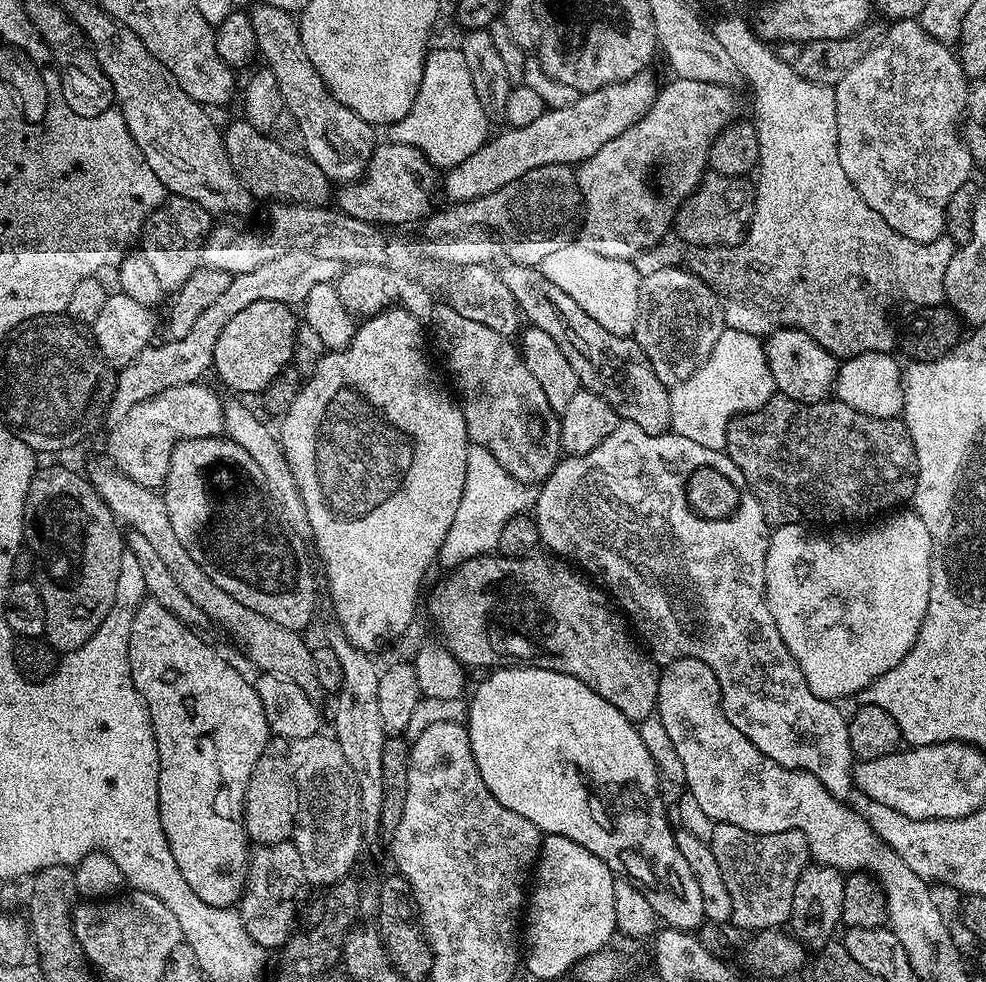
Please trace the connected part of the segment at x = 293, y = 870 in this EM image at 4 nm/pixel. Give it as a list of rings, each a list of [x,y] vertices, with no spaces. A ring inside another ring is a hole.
[[[291,839],[257,847],[251,853],[244,891],[238,901],[240,917],[252,939],[266,950],[279,949],[297,927],[296,911],[308,891],[306,870],[302,870],[302,858],[298,858],[298,850]]]

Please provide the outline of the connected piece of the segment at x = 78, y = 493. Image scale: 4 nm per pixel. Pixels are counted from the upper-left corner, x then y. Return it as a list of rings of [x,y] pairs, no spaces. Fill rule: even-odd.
[[[56,464],[53,468],[41,467],[37,471],[35,478],[30,482],[30,490],[26,498],[26,506],[24,507],[25,525],[44,524],[40,528],[40,533],[36,536],[36,548],[34,547],[34,555],[36,558],[36,574],[34,583],[36,589],[42,594],[42,606],[46,606],[46,626],[44,627],[43,639],[48,641],[48,645],[55,648],[61,654],[71,654],[77,652],[83,644],[89,640],[102,626],[102,622],[106,618],[106,614],[110,614],[110,606],[114,606],[114,590],[118,587],[118,570],[122,563],[122,554],[126,550],[126,540],[120,536],[121,525],[118,523],[111,510],[106,506],[106,502],[98,493],[96,487],[88,481],[87,475],[75,472],[72,468],[63,468],[62,465]]]

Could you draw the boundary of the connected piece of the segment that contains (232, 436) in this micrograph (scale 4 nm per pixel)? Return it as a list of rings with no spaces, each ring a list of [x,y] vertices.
[[[232,398],[224,404],[224,432],[227,439],[233,440],[242,450],[254,458],[260,467],[260,475],[264,477],[265,485],[269,492],[272,493],[279,509],[284,514],[288,525],[292,527],[293,532],[304,534],[308,532],[308,519],[306,518],[306,506],[300,497],[300,491],[297,490],[294,482],[294,474],[290,470],[290,462],[286,462],[284,448],[280,445],[277,433],[272,432],[263,424],[265,421],[259,415],[255,416],[250,409],[244,404],[239,404],[239,399]]]

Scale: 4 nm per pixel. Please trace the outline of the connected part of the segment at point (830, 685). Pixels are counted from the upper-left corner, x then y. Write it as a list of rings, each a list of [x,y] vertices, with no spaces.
[[[900,510],[884,519],[876,522],[881,522],[881,524],[876,524],[873,528],[866,529],[865,532],[852,532],[849,536],[836,536],[833,540],[827,540],[824,536],[815,536],[812,533],[815,531],[809,530],[802,524],[782,524],[771,533],[768,542],[768,553],[766,554],[766,566],[764,567],[764,593],[766,594],[766,602],[770,606],[770,614],[774,618],[774,626],[778,626],[778,634],[782,634],[782,642],[786,642],[786,650],[790,650],[790,654],[798,662],[798,666],[802,670],[802,674],[806,678],[810,690],[814,690],[814,694],[818,694],[818,698],[822,698],[823,700],[841,702],[840,700],[846,699],[847,696],[855,697],[863,688],[868,688],[870,682],[874,682],[879,676],[886,674],[886,670],[894,670],[894,666],[898,666],[898,662],[902,662],[902,658],[906,658],[906,654],[914,646],[918,630],[922,626],[922,618],[926,614],[926,606],[930,598],[930,566],[932,565],[932,539],[930,538],[930,530],[926,530],[926,522],[922,522],[922,518],[914,510]]]

